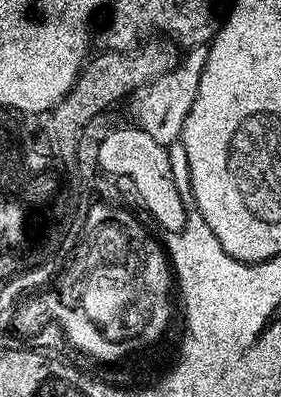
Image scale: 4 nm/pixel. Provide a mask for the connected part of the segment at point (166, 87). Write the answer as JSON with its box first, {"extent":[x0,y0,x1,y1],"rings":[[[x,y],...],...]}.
{"extent":[128,47,206,147],"rings":[[[199,47],[185,54],[182,62],[175,64],[164,73],[158,74],[152,81],[147,81],[128,97],[130,103],[129,119],[135,126],[143,129],[156,139],[157,143],[169,147],[173,141],[182,136],[182,128],[188,119],[188,111],[192,111],[192,103],[200,87],[200,77],[206,62],[206,49]]]}

